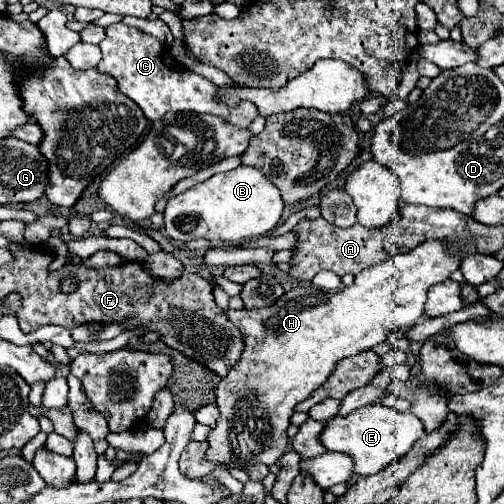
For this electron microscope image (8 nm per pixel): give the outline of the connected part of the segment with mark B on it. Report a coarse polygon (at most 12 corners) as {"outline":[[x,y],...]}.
{"outline":[[240,165],[172,197],[164,229],[182,243],[268,235],[284,201]]}

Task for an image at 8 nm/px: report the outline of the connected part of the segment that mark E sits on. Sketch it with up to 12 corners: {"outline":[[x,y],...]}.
{"outline":[[380,403],[326,423],[320,441],[374,475],[424,439],[414,413]]}

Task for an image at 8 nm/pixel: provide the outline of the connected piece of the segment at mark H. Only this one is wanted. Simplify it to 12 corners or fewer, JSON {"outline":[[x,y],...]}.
{"outline":[[428,239],[350,287],[230,309],[244,351],[206,459],[288,451],[294,407],[340,359],[424,315],[472,243]]}

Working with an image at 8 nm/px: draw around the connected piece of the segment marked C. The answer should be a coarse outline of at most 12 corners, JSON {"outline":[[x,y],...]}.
{"outline":[[108,25],[100,71],[148,121],[210,113],[246,129],[252,101],[184,69],[156,37]]}

